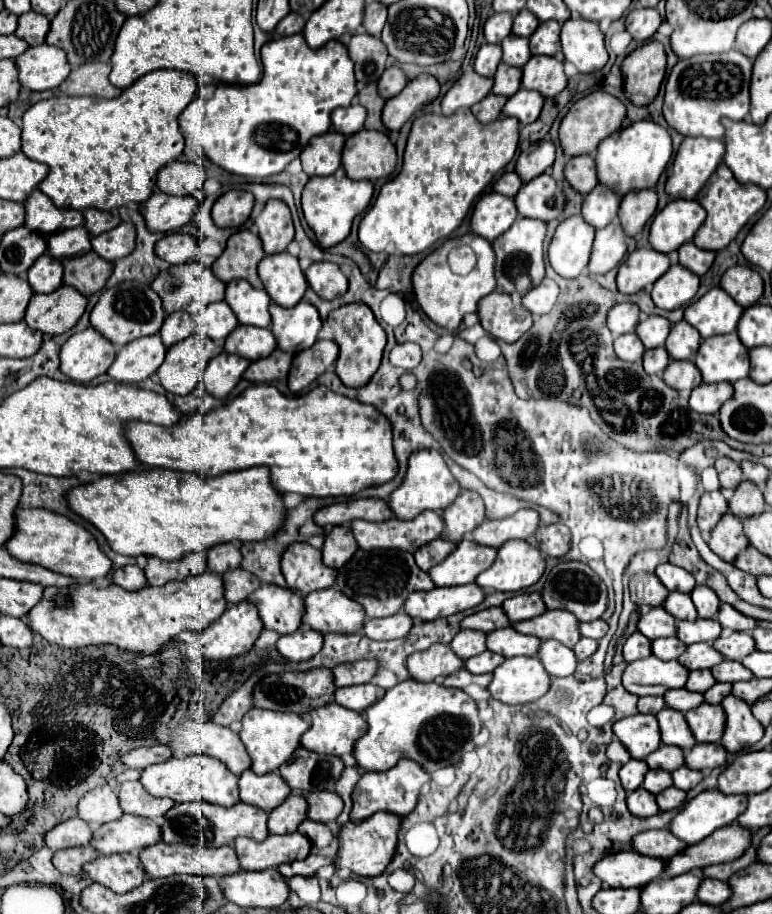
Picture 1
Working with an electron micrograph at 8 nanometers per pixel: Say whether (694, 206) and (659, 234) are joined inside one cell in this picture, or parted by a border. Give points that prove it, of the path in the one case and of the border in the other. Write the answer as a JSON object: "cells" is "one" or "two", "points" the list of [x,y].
{"cells":"one","points":[[669,218],[657,227]]}

